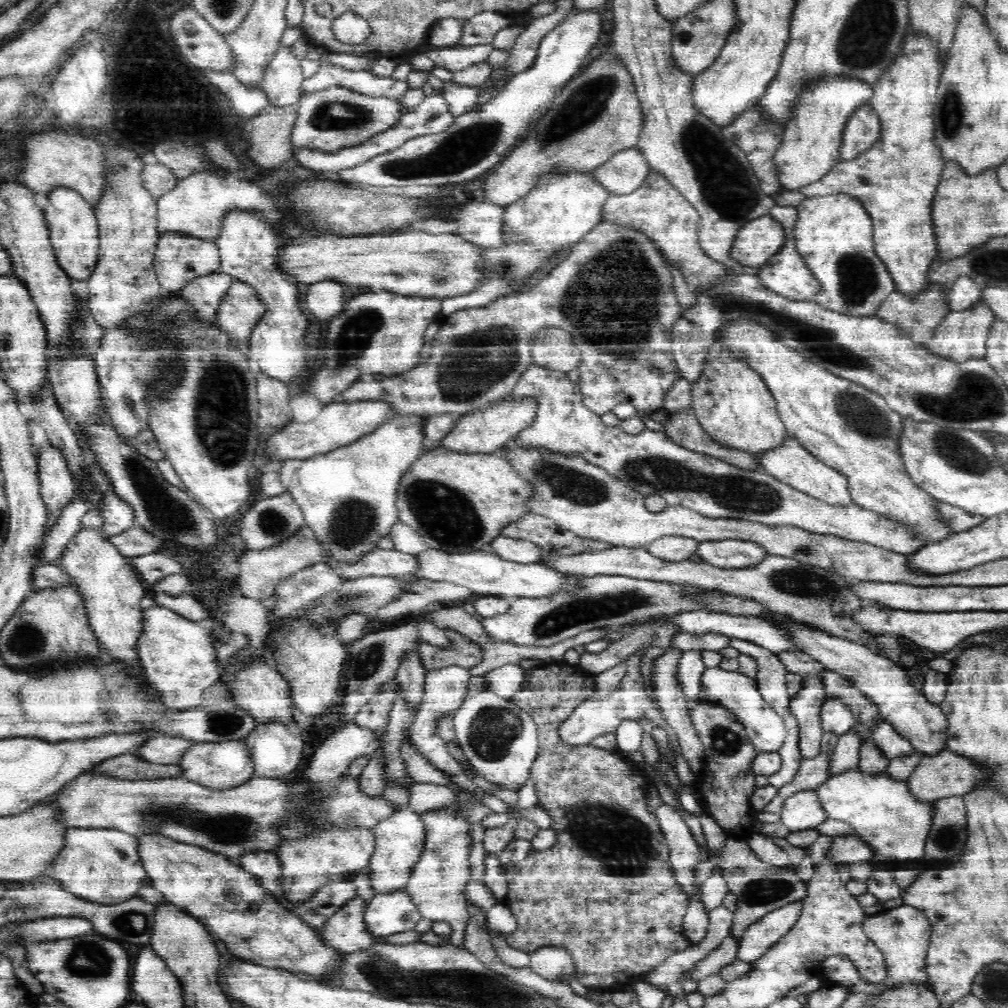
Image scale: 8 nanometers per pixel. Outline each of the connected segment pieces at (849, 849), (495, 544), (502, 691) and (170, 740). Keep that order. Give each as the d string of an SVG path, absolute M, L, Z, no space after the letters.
M844 835L833 837L832 847L827 854L839 868L841 864L848 866L855 862L869 861L871 852L872 849L860 837Z
M500 535L491 542L488 549L509 562L530 564L542 560L540 545L530 540Z
M511 662L486 672L484 677L488 691L501 696L501 698L512 700L514 694L520 692L524 686L526 670L522 670L522 667L515 666L515 662Z
M160 733L140 743L135 754L151 763L179 765L179 758L192 743L184 737L166 736Z

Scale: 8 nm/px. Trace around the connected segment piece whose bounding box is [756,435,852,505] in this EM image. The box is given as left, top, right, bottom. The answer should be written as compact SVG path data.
M788 435L775 447L764 449L756 457L763 472L789 484L800 492L817 497L818 500L824 500L828 504L850 505L852 503L849 493L849 482L846 476L838 472L837 469L818 460L793 435Z

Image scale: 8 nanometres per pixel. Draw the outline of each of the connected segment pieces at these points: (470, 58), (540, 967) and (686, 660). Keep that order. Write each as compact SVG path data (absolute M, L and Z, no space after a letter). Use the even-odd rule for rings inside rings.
M492 43L476 46L434 46L428 49L427 56L436 67L444 67L453 73L467 66L485 62L494 49Z
M541 946L530 955L529 967L544 979L568 982L576 977L575 963L571 954L562 947Z
M688 650L680 655L677 675L679 683L686 700L698 701L698 692L701 690L700 677L705 669L702 660L702 650Z

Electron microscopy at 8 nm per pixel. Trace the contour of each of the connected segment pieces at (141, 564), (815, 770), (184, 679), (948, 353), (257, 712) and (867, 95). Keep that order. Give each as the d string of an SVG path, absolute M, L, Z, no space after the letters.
M158 551L131 557L131 564L134 564L135 572L138 572L150 584L183 572L181 564L172 560L172 557L162 555Z
M818 754L814 758L803 758L792 782L777 788L776 796L762 810L780 814L787 797L799 791L816 789L829 779L831 754Z
M159 605L143 612L142 623L136 642L139 661L144 676L164 697L164 704L170 709L182 710L207 703L211 688L221 681L208 627Z
M982 300L982 304L966 311L952 311L940 321L934 329L934 334L925 342L923 348L940 357L950 360L952 363L965 363L966 360L985 359L987 338L990 334L990 327L997 318L994 311L990 310Z
M262 660L258 662L248 662L248 668L242 670L234 682L232 682L232 696L238 702L238 707L248 710L254 717L257 724L268 724L268 722L279 722L288 726L294 715L291 712L291 692L290 685L284 680L281 672L274 672L268 668Z
M828 76L807 86L797 101L793 118L784 127L782 145L775 156L782 190L800 191L803 185L820 180L836 166L843 128L856 109L870 104L872 96L869 82L843 76Z

